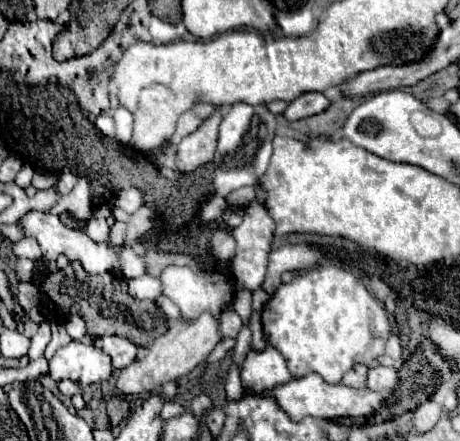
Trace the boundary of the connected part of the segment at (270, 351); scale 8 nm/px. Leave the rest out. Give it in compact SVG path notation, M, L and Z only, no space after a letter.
M268 345L262 351L256 351L256 349L248 351L246 359L240 363L240 379L246 391L266 393L290 381L292 375L280 351Z

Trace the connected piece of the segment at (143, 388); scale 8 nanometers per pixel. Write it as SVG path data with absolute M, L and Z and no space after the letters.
M202 313L194 321L178 319L170 329L160 335L154 345L148 349L148 355L142 361L134 361L130 367L122 369L118 373L118 389L124 395L140 395L140 393L152 393L158 387L162 387L168 381L174 381L182 375L188 375L198 363L202 363L210 351L220 341L220 321L212 313Z

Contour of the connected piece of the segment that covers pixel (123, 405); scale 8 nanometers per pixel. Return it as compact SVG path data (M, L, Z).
M104 395L104 401L106 401L106 407L108 407L108 417L110 417L110 423L112 425L118 425L122 421L122 417L126 415L126 411L130 409L130 403L128 399L124 399L122 395Z

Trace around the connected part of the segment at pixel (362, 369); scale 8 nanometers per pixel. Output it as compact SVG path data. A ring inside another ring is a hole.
M354 365L354 369L350 369L344 377L342 377L342 385L348 385L348 387L366 387L366 373L368 373L368 367L366 365Z

